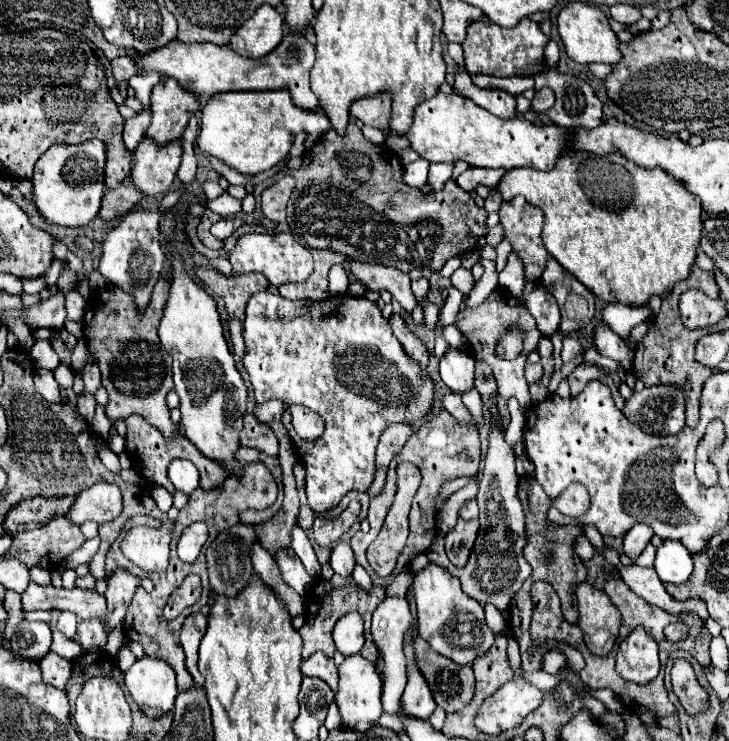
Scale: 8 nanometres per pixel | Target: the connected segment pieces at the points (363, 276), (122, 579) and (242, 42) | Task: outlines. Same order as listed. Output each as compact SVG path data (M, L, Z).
M349 258L349 270L351 274L365 284L367 290L387 290L391 292L391 296L407 310L413 312L413 308L417 306L415 296L411 292L411 278L409 274L403 274L397 268L389 268L383 264L369 264L369 262L361 262L357 258Z
M115 570L113 576L107 580L107 592L105 592L107 632L123 628L125 612L127 612L127 606L133 598L137 584L139 580L131 576L127 570Z
M263 4L233 36L231 36L231 42L229 46L239 52L239 56L243 58L263 58L267 56L269 52L273 52L277 48L277 44L281 42L283 38L283 18L281 14L273 8L273 6L267 6Z

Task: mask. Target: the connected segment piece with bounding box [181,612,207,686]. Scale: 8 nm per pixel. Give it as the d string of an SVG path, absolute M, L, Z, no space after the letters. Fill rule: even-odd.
M203 612L189 614L181 628L181 646L187 656L187 670L193 676L197 686L203 686L203 682L205 682L205 678L201 676L201 672L197 668L197 648L199 648L199 642L203 638L205 630L207 630L207 616Z

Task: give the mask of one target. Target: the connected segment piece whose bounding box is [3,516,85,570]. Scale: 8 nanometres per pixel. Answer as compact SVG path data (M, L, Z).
M67 516L55 518L39 530L17 532L13 546L3 558L17 558L27 568L41 566L55 570L71 552L81 548L85 542L79 526L73 526Z

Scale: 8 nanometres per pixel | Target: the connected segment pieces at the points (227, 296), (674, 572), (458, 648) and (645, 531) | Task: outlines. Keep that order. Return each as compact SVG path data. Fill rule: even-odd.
M195 266L195 276L211 288L217 296L223 298L225 310L229 314L229 334L237 356L245 354L245 342L243 342L243 320L245 320L245 306L247 300L259 292L267 290L269 282L263 274L245 274L245 276L225 276L213 268L207 266Z
M665 540L657 548L655 558L655 570L663 582L681 584L685 582L693 572L693 558L689 550L677 542L677 540Z
M429 562L427 568L415 574L413 588L417 600L419 636L427 640L437 654L453 660L459 666L473 666L475 658L483 656L487 648L493 646L497 634L485 624L483 606L477 600L471 600L461 590L461 582L453 578L445 568Z
M635 524L623 538L623 544L625 544L625 554L635 560L643 550L645 546L651 542L653 538L653 530L647 526L647 524Z

